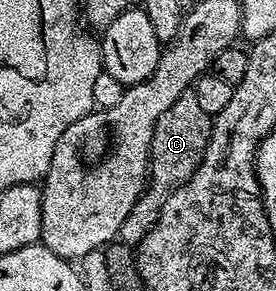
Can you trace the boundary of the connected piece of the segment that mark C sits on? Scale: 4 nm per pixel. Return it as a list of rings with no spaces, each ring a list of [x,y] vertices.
[[[188,90],[161,114],[155,124],[153,138],[151,139],[151,154],[149,157],[149,187],[139,197],[139,201],[129,210],[125,222],[121,226],[118,239],[128,246],[138,245],[148,228],[151,227],[161,205],[163,197],[173,189],[184,184],[197,170],[211,133],[212,117],[201,110],[197,103],[194,91]]]

